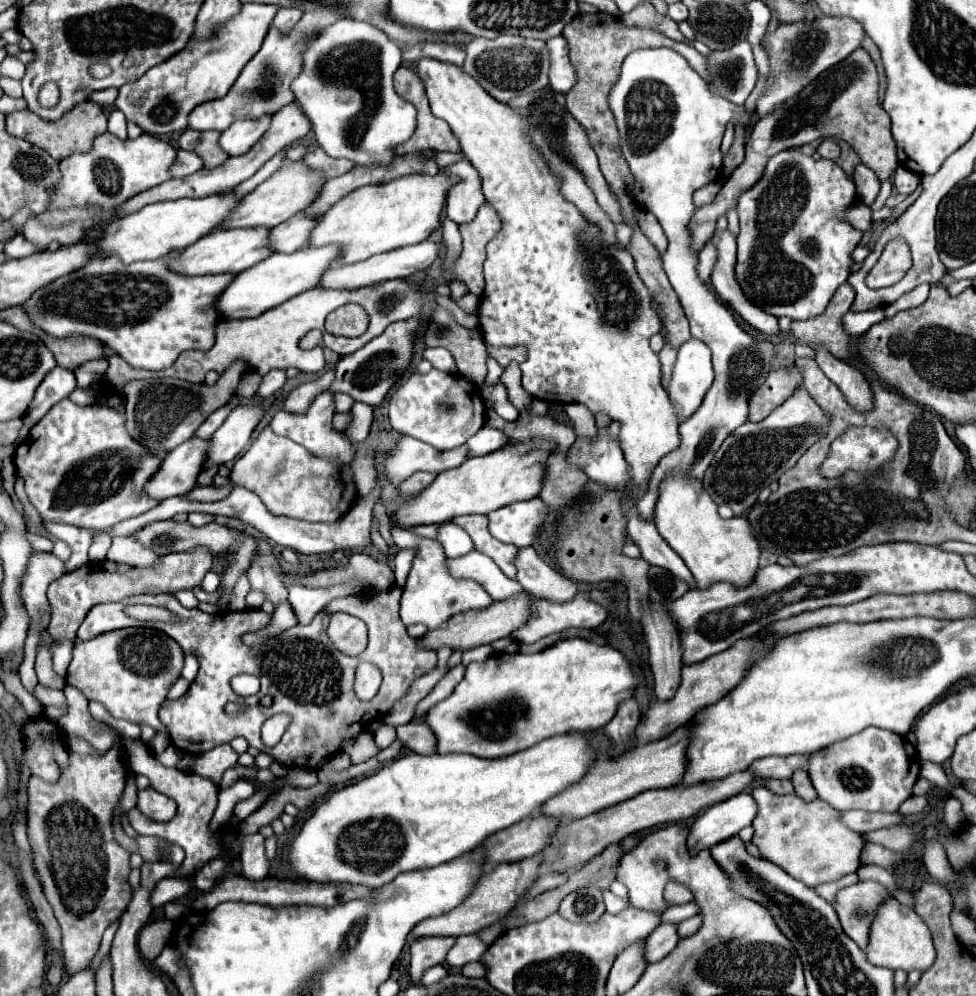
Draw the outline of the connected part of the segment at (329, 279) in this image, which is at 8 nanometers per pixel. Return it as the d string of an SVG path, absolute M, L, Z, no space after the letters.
M424 240L420 244L414 244L410 248L398 248L394 252L384 252L382 256L372 256L370 260L362 260L358 264L344 264L344 266L334 266L330 268L320 286L324 288L346 288L346 290L356 290L362 286L372 286L384 280L392 280L392 278L406 278L406 276L414 276L418 272L424 272L438 256L440 256L440 244L432 242L432 240Z

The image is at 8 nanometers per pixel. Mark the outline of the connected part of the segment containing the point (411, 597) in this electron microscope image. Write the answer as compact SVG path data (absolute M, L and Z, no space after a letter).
M390 528L392 540L398 548L418 548L418 554L412 562L408 582L402 592L402 608L400 608L400 618L406 626L410 624L426 624L430 630L438 628L450 616L464 612L468 609L482 609L490 606L494 600L486 590L474 582L474 580L456 580L448 574L444 566L444 550L436 540L420 538L408 530L400 528Z

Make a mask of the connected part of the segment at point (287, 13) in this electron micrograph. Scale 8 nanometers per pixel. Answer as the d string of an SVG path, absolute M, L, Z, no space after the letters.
M280 8L274 18L274 26L278 26L280 32L290 32L294 24L302 18L302 14L304 12L300 8Z

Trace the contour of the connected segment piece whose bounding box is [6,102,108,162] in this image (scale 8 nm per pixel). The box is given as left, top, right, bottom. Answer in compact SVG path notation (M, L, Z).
M82 102L82 104L76 104L68 114L64 114L56 122L46 122L40 116L32 114L28 108L20 110L20 112L12 112L6 116L6 130L18 138L24 138L24 140L40 146L50 156L54 156L54 160L60 162L74 152L88 152L92 148L94 138L100 136L102 132L106 132L106 122L108 122L108 118L96 102Z

